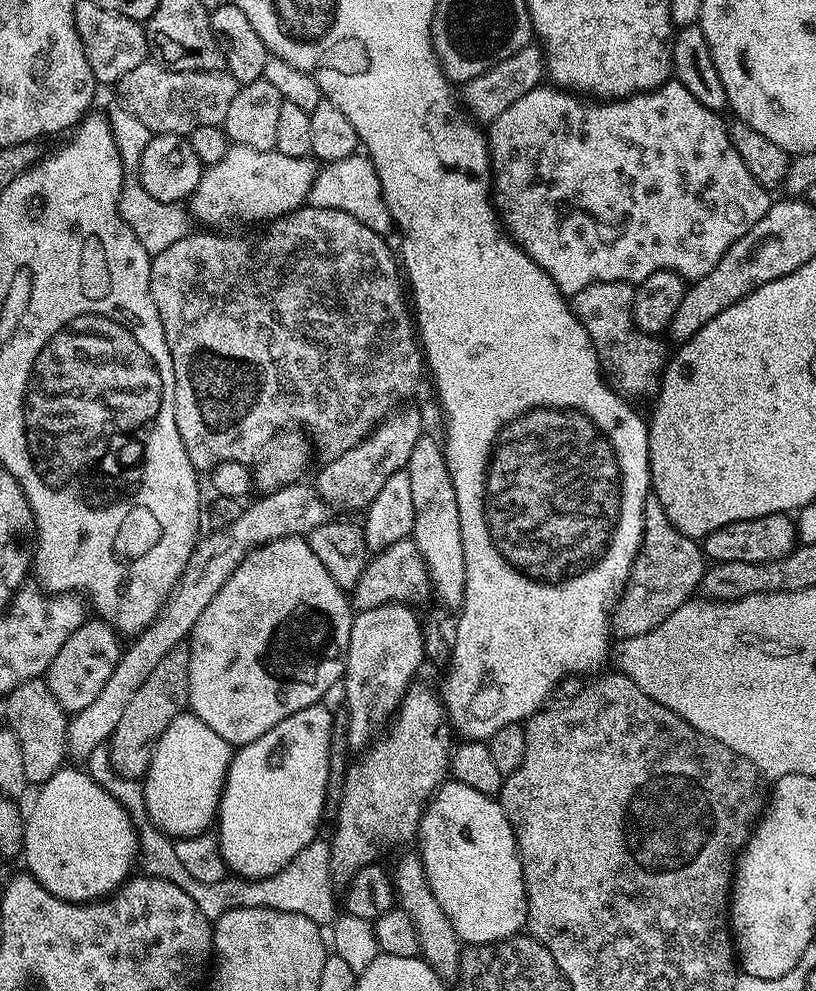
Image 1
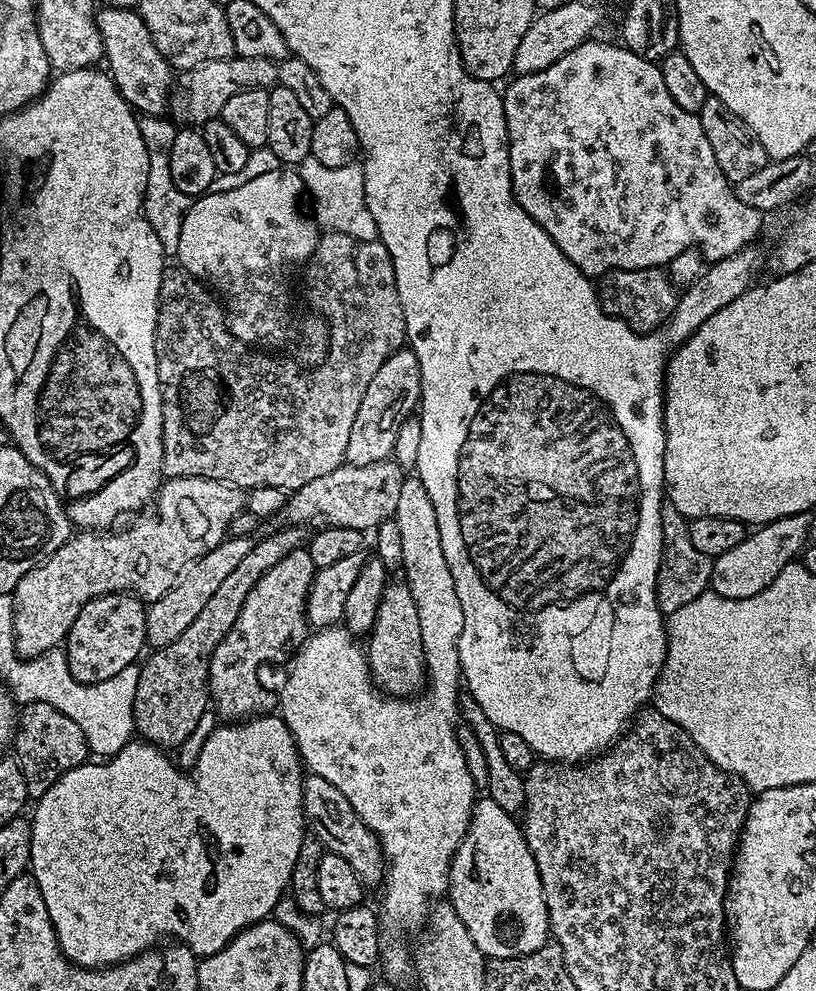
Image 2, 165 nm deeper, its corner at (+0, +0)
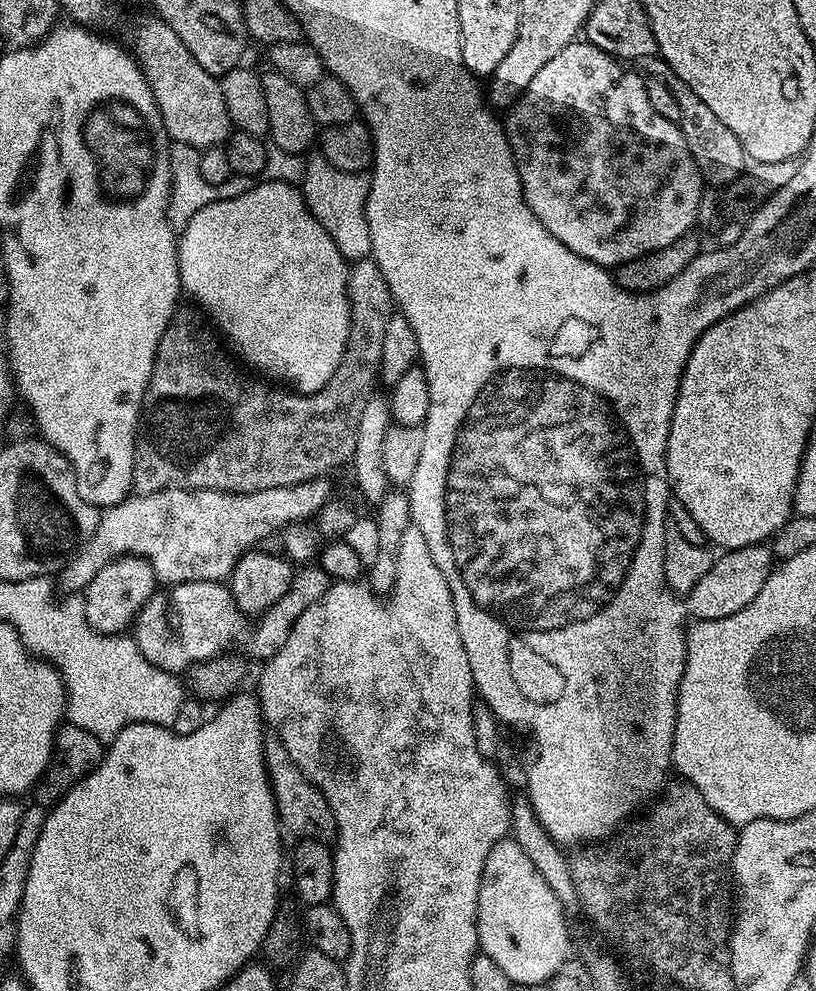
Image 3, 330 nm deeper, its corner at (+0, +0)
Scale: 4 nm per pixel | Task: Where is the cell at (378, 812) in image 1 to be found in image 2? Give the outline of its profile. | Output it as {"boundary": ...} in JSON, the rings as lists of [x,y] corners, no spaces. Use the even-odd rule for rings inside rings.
{"boundary":[[[389,579],[388,585],[382,590],[382,602],[378,602],[376,621],[366,640],[366,655],[372,683],[381,692],[408,698],[425,687],[426,669],[418,606],[403,579]]]}

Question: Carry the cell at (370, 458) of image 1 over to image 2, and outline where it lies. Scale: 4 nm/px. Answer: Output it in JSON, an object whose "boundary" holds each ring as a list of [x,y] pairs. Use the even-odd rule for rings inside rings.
{"boundary":[[[402,347],[390,354],[378,374],[370,378],[370,386],[366,386],[362,406],[358,406],[358,415],[354,418],[354,430],[350,430],[350,442],[346,442],[345,461],[354,466],[370,466],[370,462],[389,459],[394,442],[398,442],[398,430],[402,430],[402,422],[417,411],[421,394],[422,370],[418,358],[411,347]]]}

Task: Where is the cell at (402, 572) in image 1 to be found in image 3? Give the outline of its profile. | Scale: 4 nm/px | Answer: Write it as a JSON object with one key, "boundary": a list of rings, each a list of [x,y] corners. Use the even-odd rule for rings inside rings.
{"boundary":[[[319,566],[301,568],[304,569],[293,575],[286,594],[274,602],[274,606],[260,613],[253,628],[248,628],[249,621],[236,605],[232,589],[227,583],[215,580],[161,587],[136,615],[134,639],[138,650],[146,654],[151,664],[173,674],[187,673],[192,665],[235,649],[232,648],[235,644],[244,644],[243,651],[259,662],[271,660],[278,650],[282,650],[282,646],[286,646],[286,638],[290,638],[294,622],[302,618],[307,608],[313,608],[334,583],[326,570]]]}

